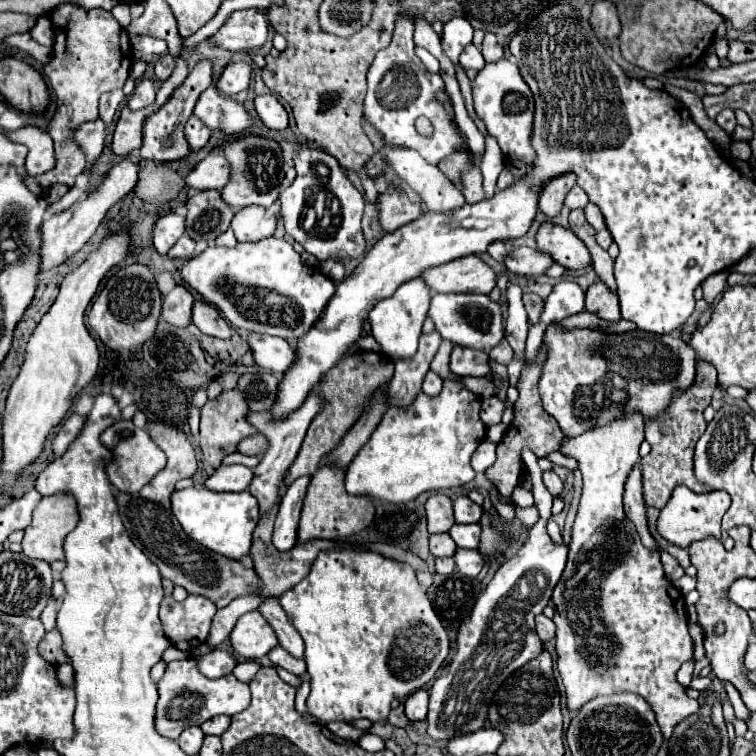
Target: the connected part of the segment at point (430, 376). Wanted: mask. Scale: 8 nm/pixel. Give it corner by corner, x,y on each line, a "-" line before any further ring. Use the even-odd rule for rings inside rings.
434,371
426,373
424,383
422,383
422,391
424,391
426,395
438,395
438,393
442,391
442,379
440,379

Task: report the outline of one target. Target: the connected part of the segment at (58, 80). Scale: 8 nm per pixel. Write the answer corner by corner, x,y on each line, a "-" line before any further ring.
64,3
56,7
54,11
50,11
50,19
54,23
56,41
54,41
52,57
44,65
44,75
48,77
58,101
58,109
54,117
50,119
50,129
48,129
50,137
54,139
56,167
40,177
26,179
28,189
38,195
46,191
40,185
40,181
74,185
74,179
86,171
86,157
82,149
74,145
74,129
98,117
98,97
104,91
122,89
132,65
132,57
130,57
132,53
130,53
126,35
110,11
104,11
104,9
84,11
76,5

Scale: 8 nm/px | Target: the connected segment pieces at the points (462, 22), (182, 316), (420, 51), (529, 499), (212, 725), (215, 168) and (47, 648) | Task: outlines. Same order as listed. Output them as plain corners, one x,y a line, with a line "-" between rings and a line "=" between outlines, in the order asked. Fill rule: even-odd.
454,17
444,25
444,35
442,35
442,49
444,53
456,63
462,49
472,43
472,25
464,17
=
176,285
162,301
162,319
174,327
186,327
192,321
194,297
184,285
=
416,47
416,55
422,59
422,63
426,65
428,71
434,71
434,73
440,71
440,63
438,63
438,59
436,59
434,55
430,55
424,47
=
521,486
516,487
511,497
513,503
520,507
528,507
534,505
534,498
531,491
527,491
=
220,715
220,717
212,717
210,721
202,723
200,727
202,727
204,735
222,735
228,729
228,725
230,725
230,717
=
212,151
188,175
186,185
192,189
222,189
230,177
230,163
222,153
=
58,629
50,631
44,635
44,639
40,641
40,655
50,661
52,665
62,665
62,663
68,663
68,657
66,653
62,651
62,635

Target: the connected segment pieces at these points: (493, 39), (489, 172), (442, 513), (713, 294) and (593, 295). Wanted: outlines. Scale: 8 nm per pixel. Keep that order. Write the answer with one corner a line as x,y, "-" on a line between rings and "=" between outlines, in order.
486,33
484,35
484,41
482,41
482,55
486,61
498,61
504,57
504,49
498,41
498,37
494,33
=
486,135
486,151
484,151
480,169
484,175
484,191
488,197
492,197
492,193
496,189
496,179
498,179
500,171
504,169
504,155
492,135
=
434,493
426,501
426,517
428,517
428,533
446,533
456,523
450,497
=
710,275
710,277
702,283
704,301
708,301
708,305
712,305
712,301
724,291
724,285
726,285
726,275
=
596,281
586,291
586,311
602,317
604,321
620,321
620,309
618,309
618,295
602,281

